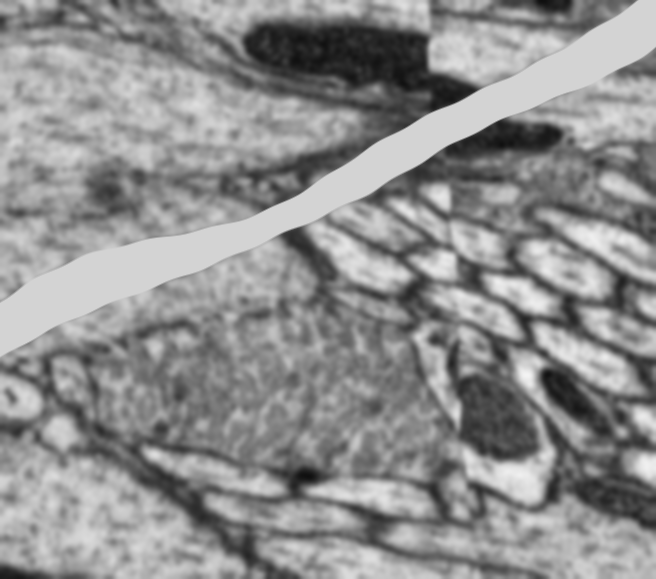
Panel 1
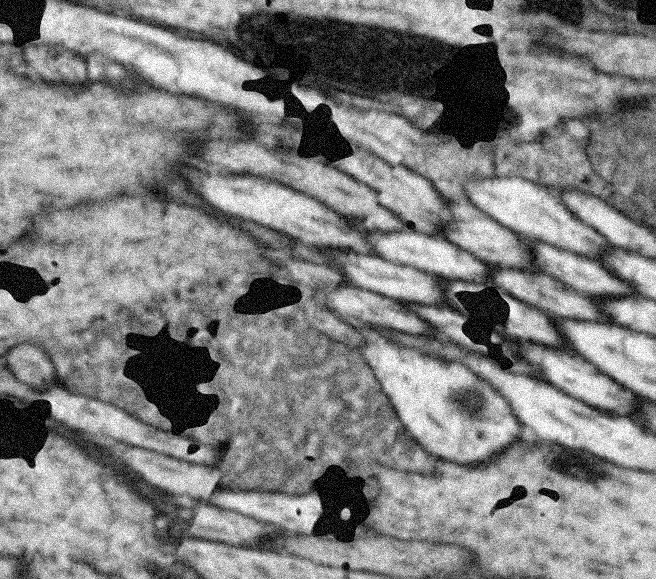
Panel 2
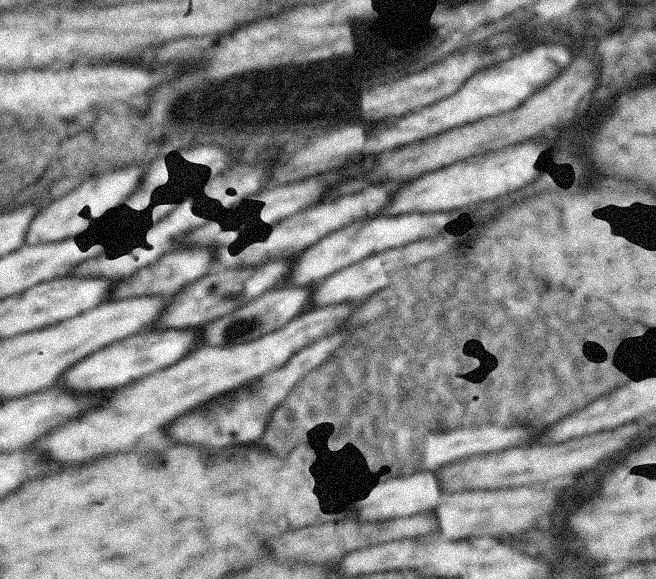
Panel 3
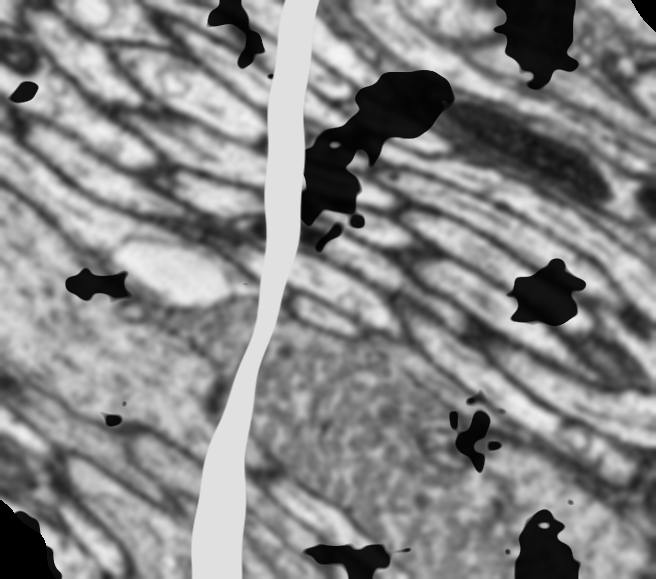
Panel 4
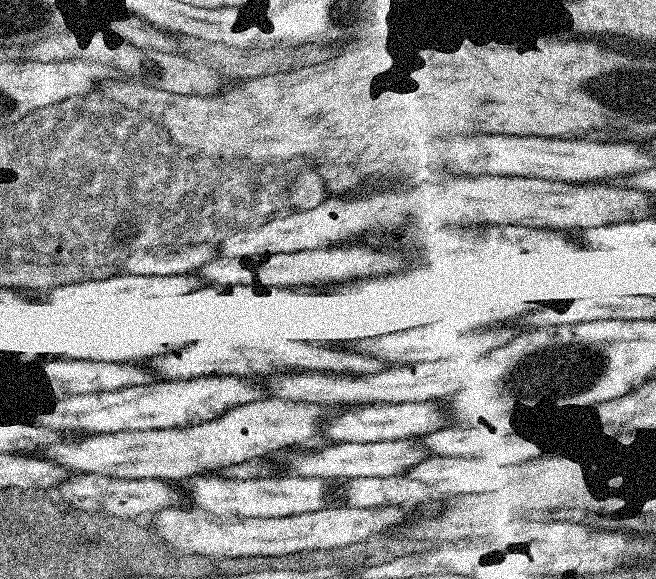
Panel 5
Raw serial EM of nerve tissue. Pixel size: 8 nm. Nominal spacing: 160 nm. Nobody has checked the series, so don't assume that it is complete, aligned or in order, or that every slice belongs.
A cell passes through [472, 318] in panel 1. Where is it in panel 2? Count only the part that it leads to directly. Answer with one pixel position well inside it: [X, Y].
[405, 285]

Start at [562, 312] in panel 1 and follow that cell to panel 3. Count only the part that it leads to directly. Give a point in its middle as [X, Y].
[305, 230]

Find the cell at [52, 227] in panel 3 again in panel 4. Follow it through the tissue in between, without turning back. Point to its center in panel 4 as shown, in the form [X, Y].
[332, 88]

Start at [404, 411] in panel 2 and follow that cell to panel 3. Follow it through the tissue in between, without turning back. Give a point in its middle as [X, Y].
[235, 420]

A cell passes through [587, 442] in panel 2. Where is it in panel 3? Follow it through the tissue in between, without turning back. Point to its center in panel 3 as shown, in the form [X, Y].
[217, 371]

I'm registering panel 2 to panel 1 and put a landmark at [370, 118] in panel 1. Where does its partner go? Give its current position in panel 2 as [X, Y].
[395, 127]

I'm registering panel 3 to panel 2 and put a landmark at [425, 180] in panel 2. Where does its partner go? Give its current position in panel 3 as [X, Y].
[221, 179]

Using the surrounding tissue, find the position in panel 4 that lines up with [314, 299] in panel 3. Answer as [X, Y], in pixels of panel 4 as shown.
[332, 253]

